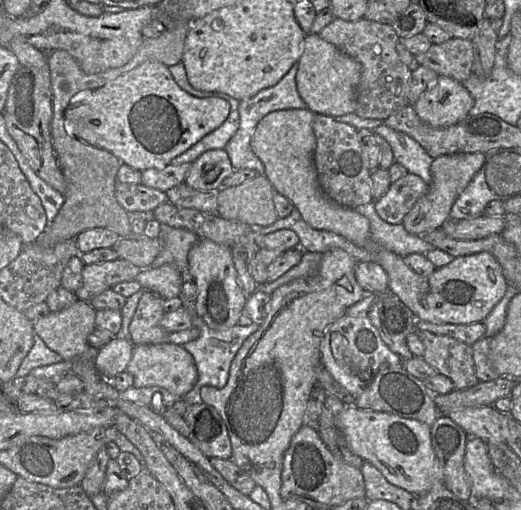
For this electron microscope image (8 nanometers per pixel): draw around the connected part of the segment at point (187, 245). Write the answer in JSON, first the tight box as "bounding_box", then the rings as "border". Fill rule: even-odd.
{"bounding_box":[150,224,198,272],"border":[[[161,224],[161,251],[150,267],[175,265],[181,272],[188,267],[188,254],[198,237],[189,230]]]}

